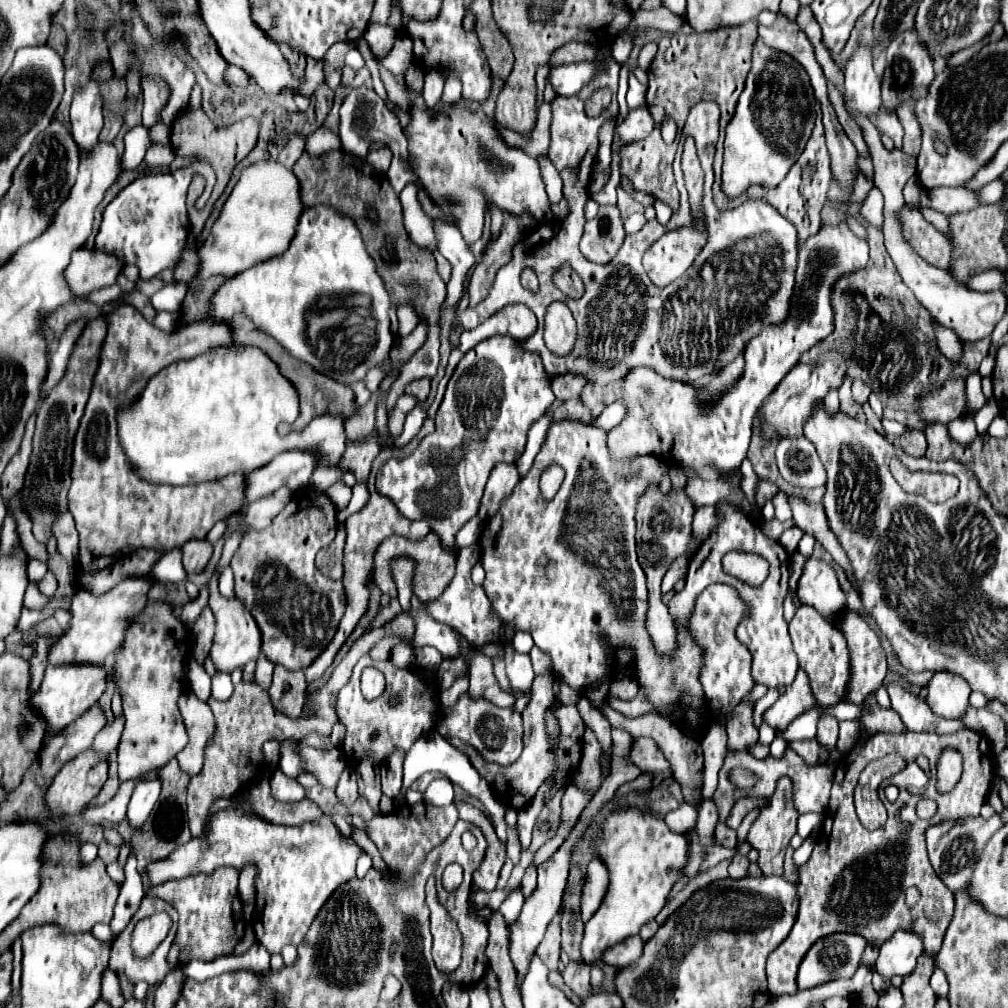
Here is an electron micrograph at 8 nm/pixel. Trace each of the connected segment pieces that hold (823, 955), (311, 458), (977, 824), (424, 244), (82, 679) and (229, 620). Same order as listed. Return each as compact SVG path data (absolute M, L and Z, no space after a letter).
M837 933L819 939L801 961L797 975L799 989L811 989L831 979L851 977L867 947L865 939L861 939L863 943L857 943L857 939L861 939L861 935L853 933Z
M293 449L277 455L269 465L247 473L249 475L249 503L265 497L279 487L289 487L293 493L303 491L317 467L317 453Z
M969 817L959 821L945 821L941 825L933 825L927 831L927 851L937 877L949 887L953 893L961 889L961 883L969 879L973 867L977 863L977 855L981 855L981 847L989 841L989 837L1003 825L1003 821L985 821L981 817Z
M409 183L399 199L401 199L401 207L403 207L403 223L407 229L407 235L421 247L421 249L429 249L431 253L437 251L437 235L433 229L433 219L429 215L425 215L425 211L421 209L419 201L417 201L417 183Z
M73 663L73 665L49 665L45 671L45 679L39 693L33 693L31 701L39 715L45 717L45 721L53 727L53 731L59 731L61 727L67 727L77 715L83 715L91 705L97 703L97 699L103 695L107 683L107 671L103 665L89 665L89 663Z
M217 573L213 575L211 583L209 583L209 609L215 615L215 639L213 639L213 647L211 647L211 659L217 667L217 671L223 673L231 673L243 665L247 665L249 661L255 661L261 653L261 631L259 625L255 621L255 617L245 609L243 603L239 603L237 599L227 599L219 593L217 589Z

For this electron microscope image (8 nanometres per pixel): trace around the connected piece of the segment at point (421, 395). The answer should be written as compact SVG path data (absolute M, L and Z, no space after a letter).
M421 379L421 383L410 383L405 387L405 392L414 395L417 403L423 403L430 393L430 380Z

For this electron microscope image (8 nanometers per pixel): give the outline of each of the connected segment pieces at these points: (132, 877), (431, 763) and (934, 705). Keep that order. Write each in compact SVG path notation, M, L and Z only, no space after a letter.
M135 855L129 856L129 861L125 865L127 871L127 881L121 885L121 893L115 905L115 915L111 919L111 929L115 935L119 935L127 923L131 921L133 913L139 909L141 899L143 899L143 884L137 871L137 861Z
M435 729L429 731L427 735L423 735L421 739L417 739L417 741L413 743L413 747L409 749L409 753L407 753L407 757L405 757L405 765L403 765L403 789L409 789L409 785L411 785L413 781L417 781L421 775L425 775L425 773L429 773L429 771L443 773L445 777L451 779L453 785L459 785L467 795L479 799L479 801L483 803L485 811L487 811L487 813L491 815L491 819L495 821L497 836L501 841L506 842L508 826L505 825L505 821L503 821L503 815L505 815L507 805L501 803L501 801L495 797L493 789L491 789L489 785L485 785L485 779L481 779L481 777L477 775L477 771L473 771L473 765L469 763L467 755L461 753L459 749L455 749L453 745L449 745Z
M939 671L929 681L927 703L937 715L959 719L967 709L969 691L971 687L963 677L947 671Z

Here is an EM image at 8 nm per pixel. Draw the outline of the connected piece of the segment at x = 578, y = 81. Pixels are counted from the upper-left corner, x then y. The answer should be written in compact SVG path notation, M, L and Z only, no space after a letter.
M585 61L585 63L573 63L573 65L551 65L549 67L549 83L555 91L555 95L561 97L571 97L581 91L589 79L593 79L593 71L597 71L595 61Z

